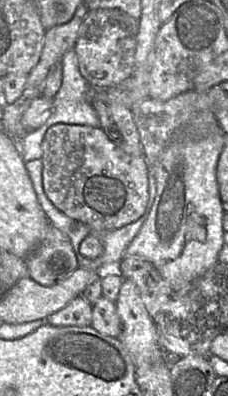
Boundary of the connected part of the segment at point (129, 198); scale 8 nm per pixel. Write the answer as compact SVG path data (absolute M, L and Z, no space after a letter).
M56 124L50 127L44 136L42 149L45 194L66 216L89 228L89 234L80 244L80 253L88 259L98 258L103 253L102 237L105 234L137 221L145 212L149 191L148 164L144 156L125 153L100 128L74 124Z

